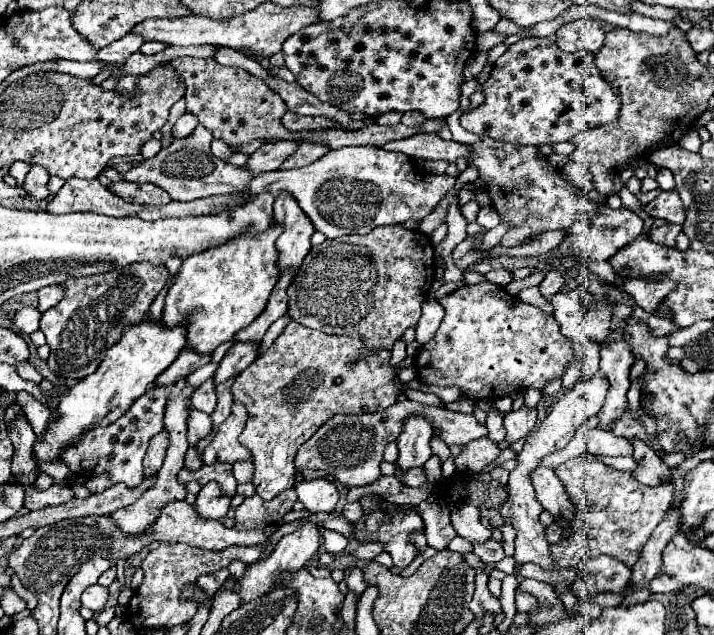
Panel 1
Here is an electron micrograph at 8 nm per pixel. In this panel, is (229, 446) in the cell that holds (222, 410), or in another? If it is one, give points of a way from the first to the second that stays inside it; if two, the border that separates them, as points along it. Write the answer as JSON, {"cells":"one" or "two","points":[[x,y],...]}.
{"cells":"two","points":[[200,456],[204,453],[204,448],[210,444],[213,437],[217,434],[217,429],[220,429],[220,426],[231,414],[232,406],[235,403]]}

